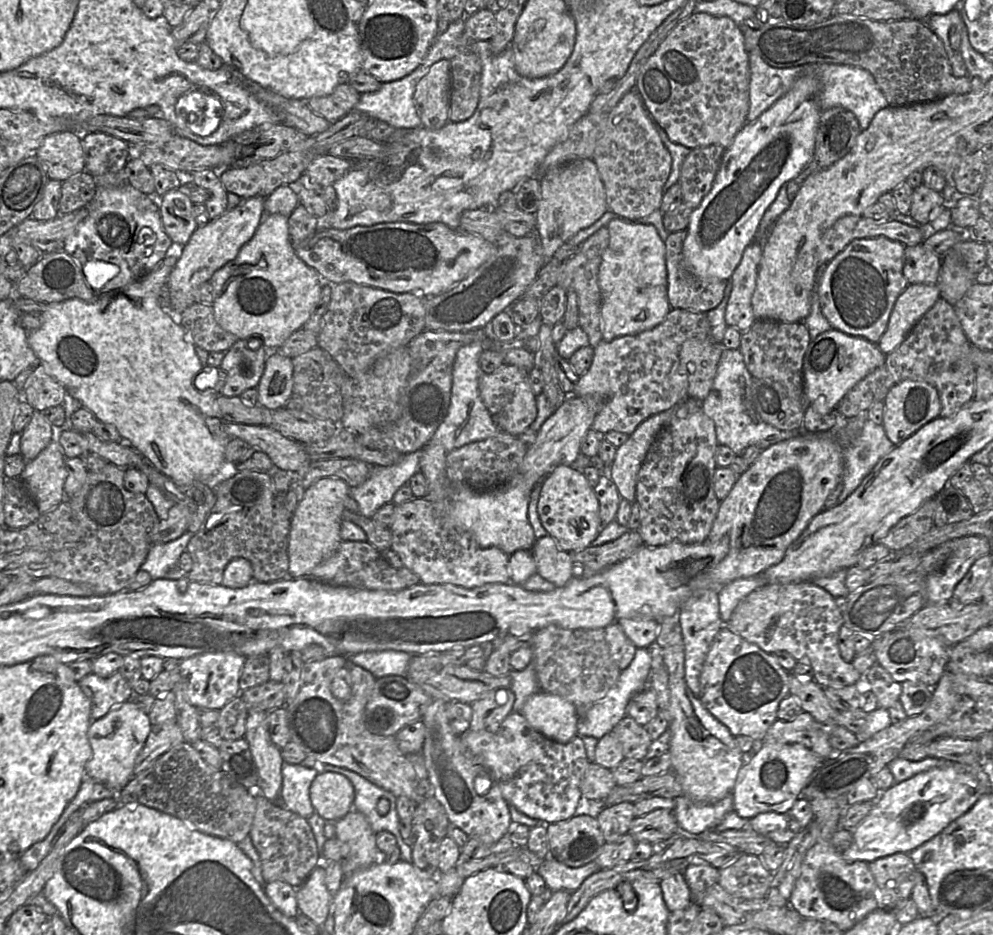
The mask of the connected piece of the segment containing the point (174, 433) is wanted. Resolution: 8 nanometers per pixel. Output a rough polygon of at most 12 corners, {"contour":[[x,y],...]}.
{"contour":[[173,250],[48,303],[48,374],[177,485],[227,464],[195,344],[157,294]]}

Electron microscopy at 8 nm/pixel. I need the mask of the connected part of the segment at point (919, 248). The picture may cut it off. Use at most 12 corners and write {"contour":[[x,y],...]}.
{"contour":[[923,244],[905,247],[909,284],[937,284],[942,256]]}

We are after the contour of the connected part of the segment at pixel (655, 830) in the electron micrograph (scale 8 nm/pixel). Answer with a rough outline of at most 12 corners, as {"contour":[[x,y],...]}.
{"contour":[[673,810],[636,817],[628,834],[637,842],[677,837]]}

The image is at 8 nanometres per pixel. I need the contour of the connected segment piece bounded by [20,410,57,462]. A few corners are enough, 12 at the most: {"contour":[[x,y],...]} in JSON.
{"contour":[[35,410],[21,432],[20,454],[35,459],[56,437]]}

